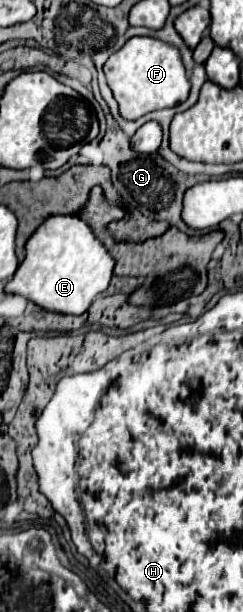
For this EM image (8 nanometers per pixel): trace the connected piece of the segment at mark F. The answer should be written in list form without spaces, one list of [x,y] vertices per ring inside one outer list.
[[[132,37],[126,41],[126,45],[104,63],[104,75],[114,99],[118,101],[120,115],[130,121],[156,109],[174,107],[186,101],[190,93],[190,81],[178,49],[152,37]]]

